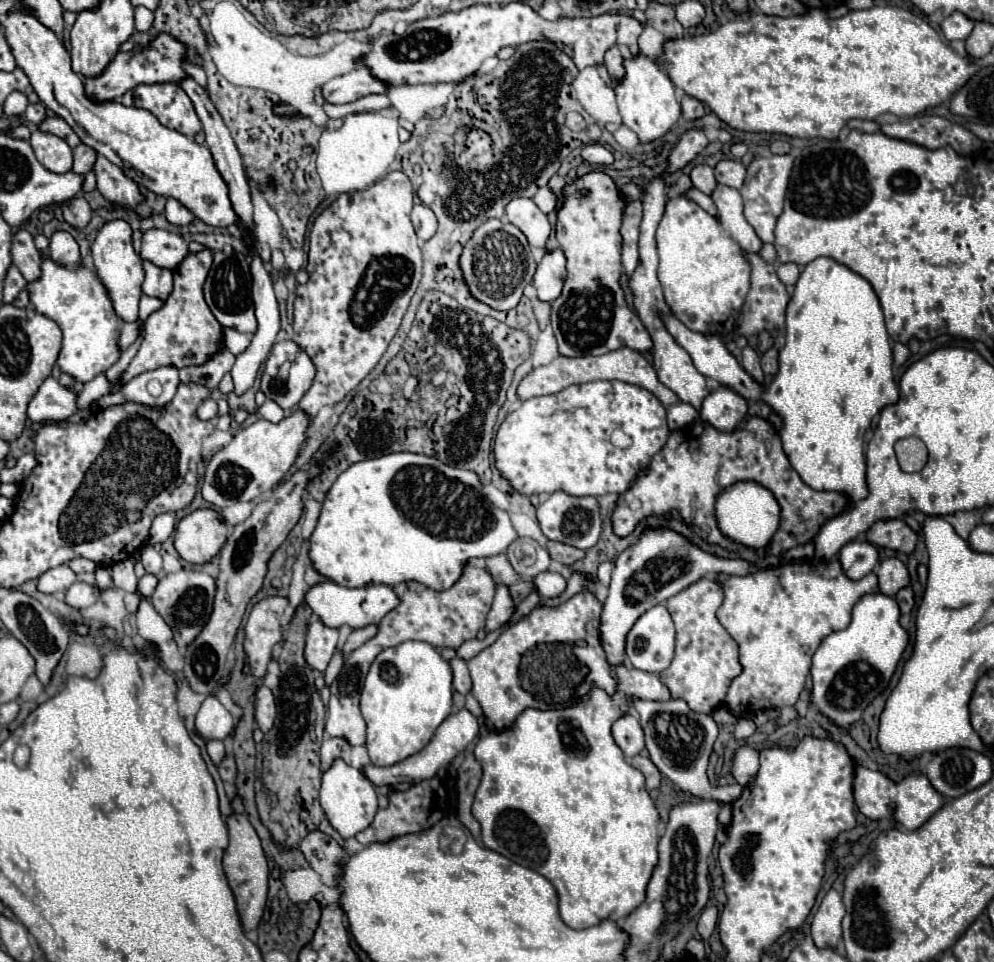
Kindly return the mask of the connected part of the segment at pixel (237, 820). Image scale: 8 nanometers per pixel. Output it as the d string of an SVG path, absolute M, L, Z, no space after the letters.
M232 813L226 817L228 833L230 833L230 845L224 853L224 873L228 877L230 889L236 897L236 909L240 915L240 923L244 929L256 929L260 923L260 917L264 913L266 895L268 895L268 863L260 845L260 839L246 819L246 815Z

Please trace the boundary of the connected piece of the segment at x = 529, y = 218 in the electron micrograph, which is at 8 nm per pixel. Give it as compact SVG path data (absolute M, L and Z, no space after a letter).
M522 197L512 199L506 205L506 217L526 235L532 247L542 247L542 249L546 247L552 225L548 223L548 217L536 207L532 199L522 199Z

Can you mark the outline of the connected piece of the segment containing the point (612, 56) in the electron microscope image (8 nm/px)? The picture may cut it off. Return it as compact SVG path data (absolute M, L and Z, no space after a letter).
M610 47L608 51L606 51L606 55L604 55L604 65L608 67L608 71L610 71L610 77L616 81L616 79L620 79L622 75L624 75L624 67L622 67L622 55L620 55L620 51L616 49L616 47Z

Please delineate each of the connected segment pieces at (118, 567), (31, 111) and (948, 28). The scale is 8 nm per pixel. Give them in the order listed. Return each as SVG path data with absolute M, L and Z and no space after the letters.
M124 559L122 563L112 565L112 579L114 585L124 591L136 591L138 577L134 575L134 559Z
M42 103L28 105L26 111L24 111L24 117L26 117L32 125L40 125L40 123L46 119L46 107L44 107Z
M952 13L948 15L944 21L942 21L942 33L948 41L954 41L954 39L966 39L974 27L974 21L970 17L966 17L964 13Z

